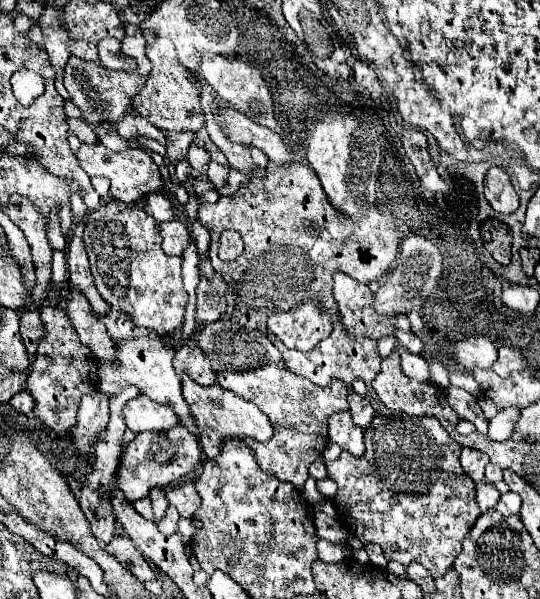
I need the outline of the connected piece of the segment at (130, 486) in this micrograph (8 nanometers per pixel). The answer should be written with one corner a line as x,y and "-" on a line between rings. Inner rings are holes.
175,425
167,429
167,433
143,431
135,435
135,439
127,445
121,467
117,471
117,487
125,493
127,501
143,499
151,493
153,487
167,487
169,483
181,481
185,475
193,475
199,467
201,447
195,435
191,435
185,427

